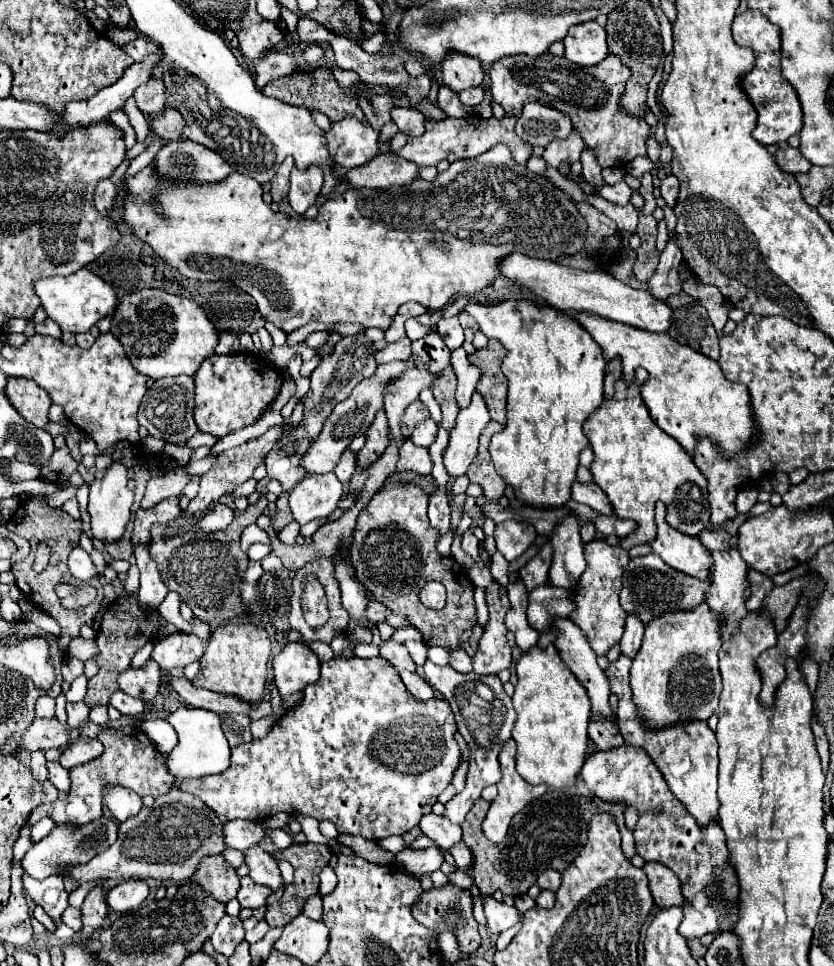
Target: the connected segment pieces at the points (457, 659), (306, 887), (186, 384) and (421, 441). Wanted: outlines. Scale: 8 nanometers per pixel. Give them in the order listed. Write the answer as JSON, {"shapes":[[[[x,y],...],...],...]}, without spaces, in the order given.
{"shapes":[[[[453,650],[451,652],[451,660],[449,660],[451,668],[455,668],[457,672],[469,672],[471,670],[471,656],[465,650]]],[[[291,844],[289,848],[285,848],[283,852],[277,852],[275,854],[275,858],[281,858],[281,860],[287,860],[291,866],[293,866],[293,870],[295,870],[295,878],[293,878],[293,882],[283,890],[283,896],[275,902],[275,904],[271,904],[269,908],[267,908],[267,924],[271,926],[271,928],[275,928],[275,926],[285,926],[285,924],[289,924],[289,920],[293,920],[295,916],[299,916],[301,914],[301,910],[303,910],[303,904],[305,904],[305,900],[311,896],[311,894],[317,894],[317,890],[319,890],[319,872],[327,866],[327,862],[329,862],[329,858],[331,858],[331,848],[329,846],[325,846],[325,844]]],[[[177,376],[177,378],[161,378],[155,380],[149,390],[143,396],[141,408],[139,408],[139,424],[149,430],[151,436],[165,440],[165,442],[187,442],[195,432],[197,424],[193,420],[193,378],[191,376]]],[[[427,418],[423,420],[421,424],[417,424],[417,428],[413,430],[413,434],[409,436],[409,440],[417,446],[423,446],[423,448],[429,448],[433,442],[435,442],[435,436],[437,436],[437,424]]]]}

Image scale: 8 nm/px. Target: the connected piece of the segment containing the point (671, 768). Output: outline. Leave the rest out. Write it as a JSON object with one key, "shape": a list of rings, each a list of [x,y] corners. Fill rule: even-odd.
{"shape":[[[621,656],[617,662],[609,664],[609,668],[605,670],[605,674],[611,682],[611,692],[615,692],[619,698],[617,722],[619,722],[619,730],[621,730],[625,742],[647,750],[649,758],[655,762],[655,766],[663,774],[673,796],[683,802],[683,806],[695,816],[699,826],[707,826],[707,824],[715,822],[719,816],[717,814],[719,800],[717,800],[717,740],[715,740],[715,732],[707,726],[707,722],[675,724],[675,726],[659,730],[659,732],[641,728],[639,714],[631,700],[629,668],[631,668],[631,660]]]}

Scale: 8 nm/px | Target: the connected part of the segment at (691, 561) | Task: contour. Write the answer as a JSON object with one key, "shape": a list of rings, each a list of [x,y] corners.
{"shape":[[[661,502],[655,508],[655,524],[657,538],[651,542],[653,552],[659,554],[661,560],[671,568],[695,576],[697,580],[705,580],[713,566],[713,558],[711,552],[699,544],[699,538],[685,536],[665,524],[665,504]]]}

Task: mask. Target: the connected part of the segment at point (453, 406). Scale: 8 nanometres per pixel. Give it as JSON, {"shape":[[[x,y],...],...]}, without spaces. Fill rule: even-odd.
{"shape":[[[447,366],[445,370],[439,372],[437,376],[437,384],[433,384],[431,392],[435,396],[435,400],[441,406],[443,412],[443,428],[451,430],[455,426],[458,416],[459,408],[457,408],[457,401],[455,398],[455,386],[457,386],[457,378],[451,366]]]}

